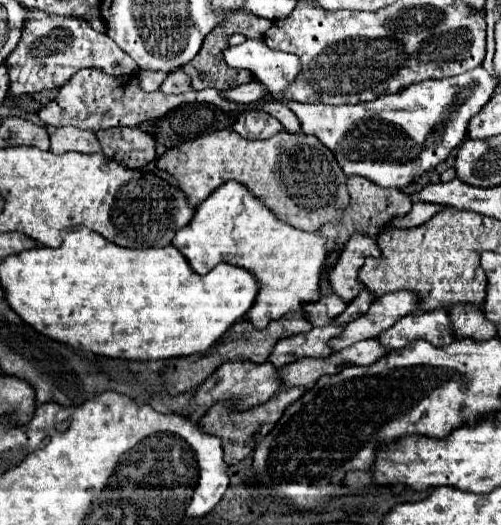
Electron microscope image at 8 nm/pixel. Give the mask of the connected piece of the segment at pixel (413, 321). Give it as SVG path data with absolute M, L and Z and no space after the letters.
M448 311L410 313L378 335L378 341L388 351L400 351L416 339L424 339L436 347L448 347L454 341Z

